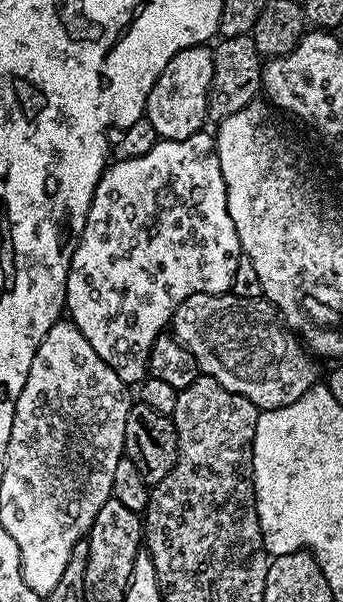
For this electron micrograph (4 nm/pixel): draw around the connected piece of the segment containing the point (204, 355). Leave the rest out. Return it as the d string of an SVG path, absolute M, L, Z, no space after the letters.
M232 292L196 293L174 311L171 333L187 351L191 351L191 355L195 355L197 368L204 376L213 377L223 387L227 387L227 391L251 399L251 403L255 403L258 410L264 411L295 403L295 399L302 397L319 381L316 365L318 362L299 340L298 334L288 333L284 324L286 322L277 308L264 299L248 301L242 297L234 297Z

